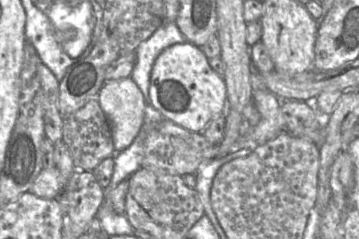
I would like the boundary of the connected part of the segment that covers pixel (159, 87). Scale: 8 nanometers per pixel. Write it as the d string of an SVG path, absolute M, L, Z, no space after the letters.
M191 42L173 44L156 58L150 76L150 104L165 119L193 132L202 132L220 115L227 117L227 88L223 76L210 66L209 59L200 47Z

